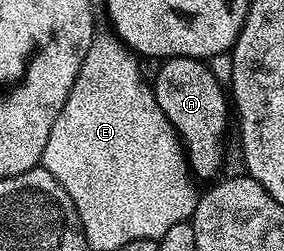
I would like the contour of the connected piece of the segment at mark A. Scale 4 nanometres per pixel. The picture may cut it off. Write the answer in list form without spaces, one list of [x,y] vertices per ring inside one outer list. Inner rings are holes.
[[[197,57],[166,58],[153,88],[161,111],[165,111],[171,125],[183,138],[198,174],[200,171],[203,176],[214,178],[223,159],[222,133],[227,123],[227,103],[208,62]]]

